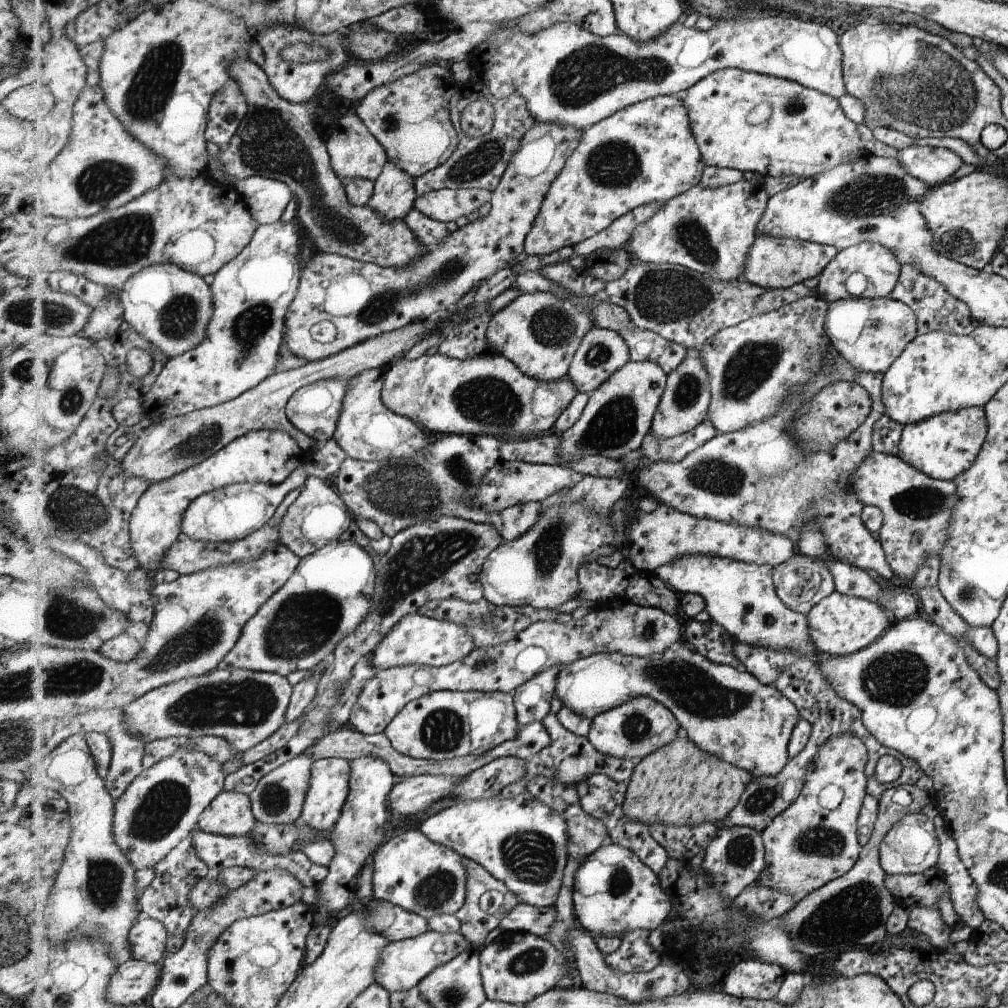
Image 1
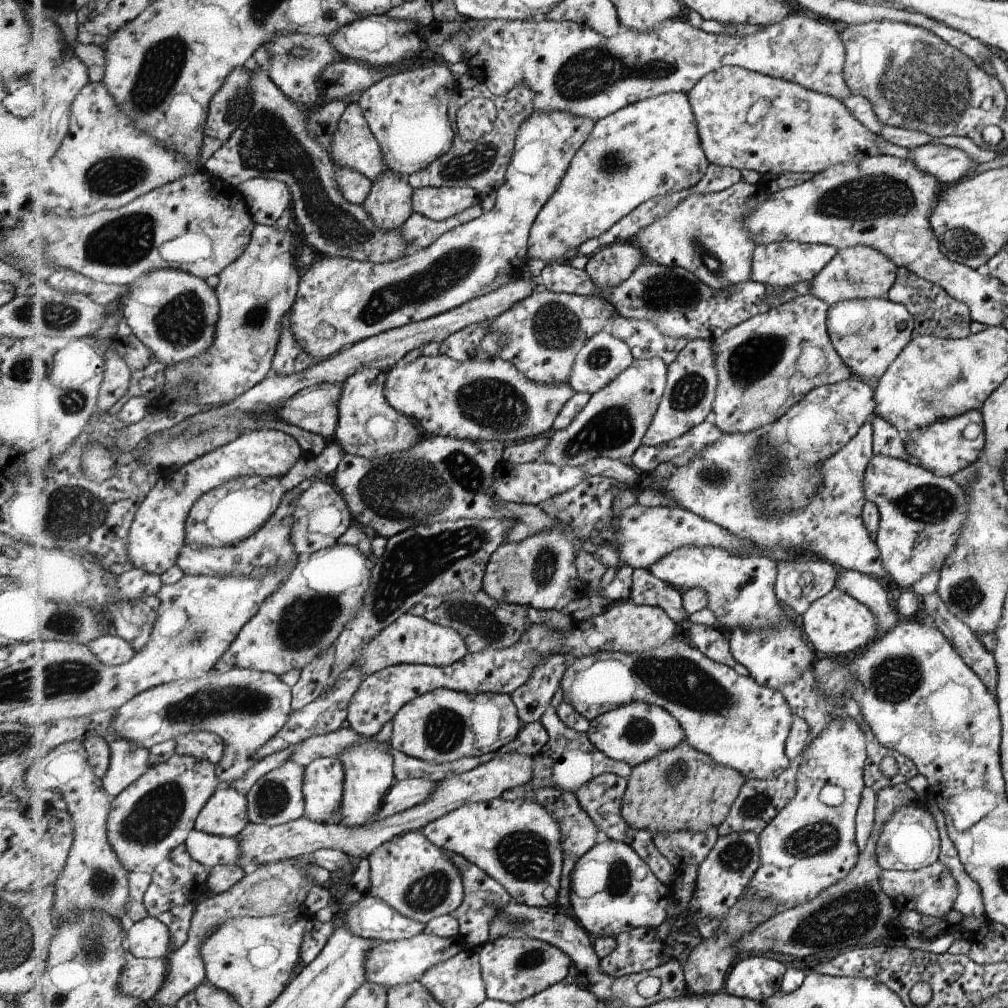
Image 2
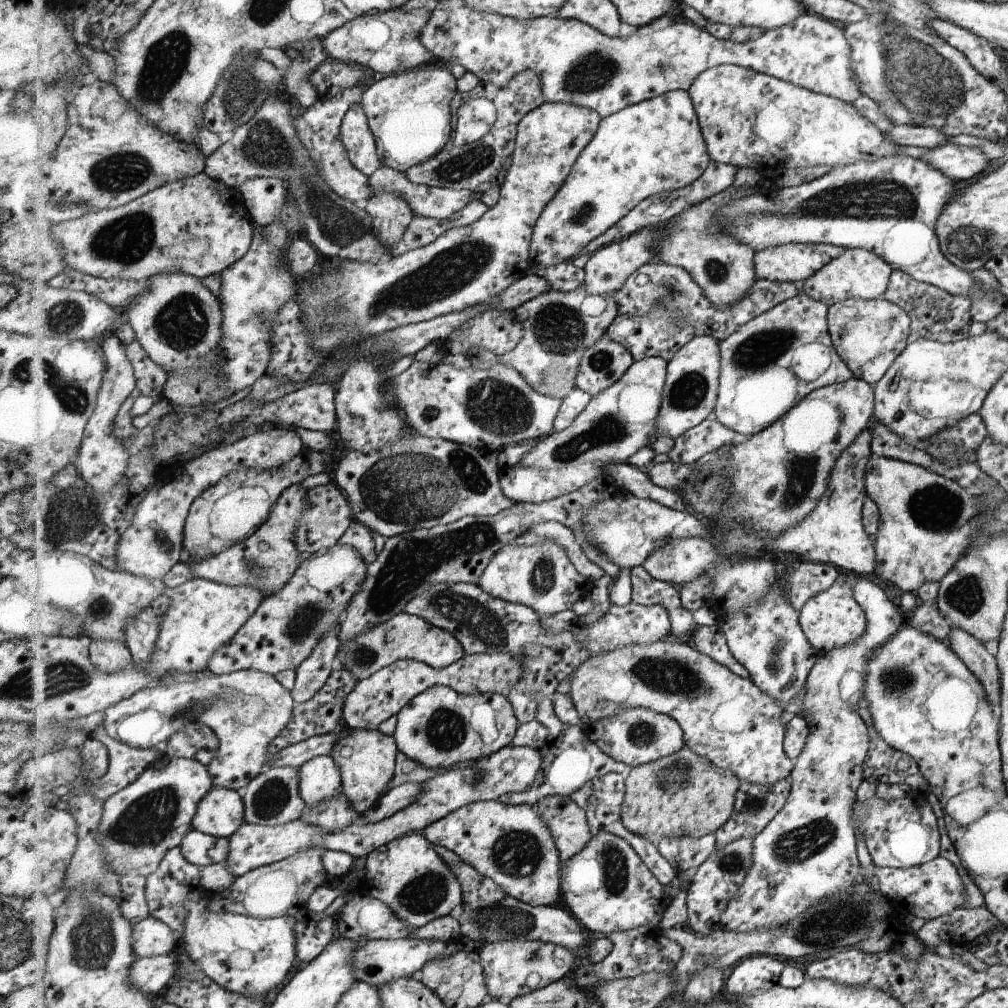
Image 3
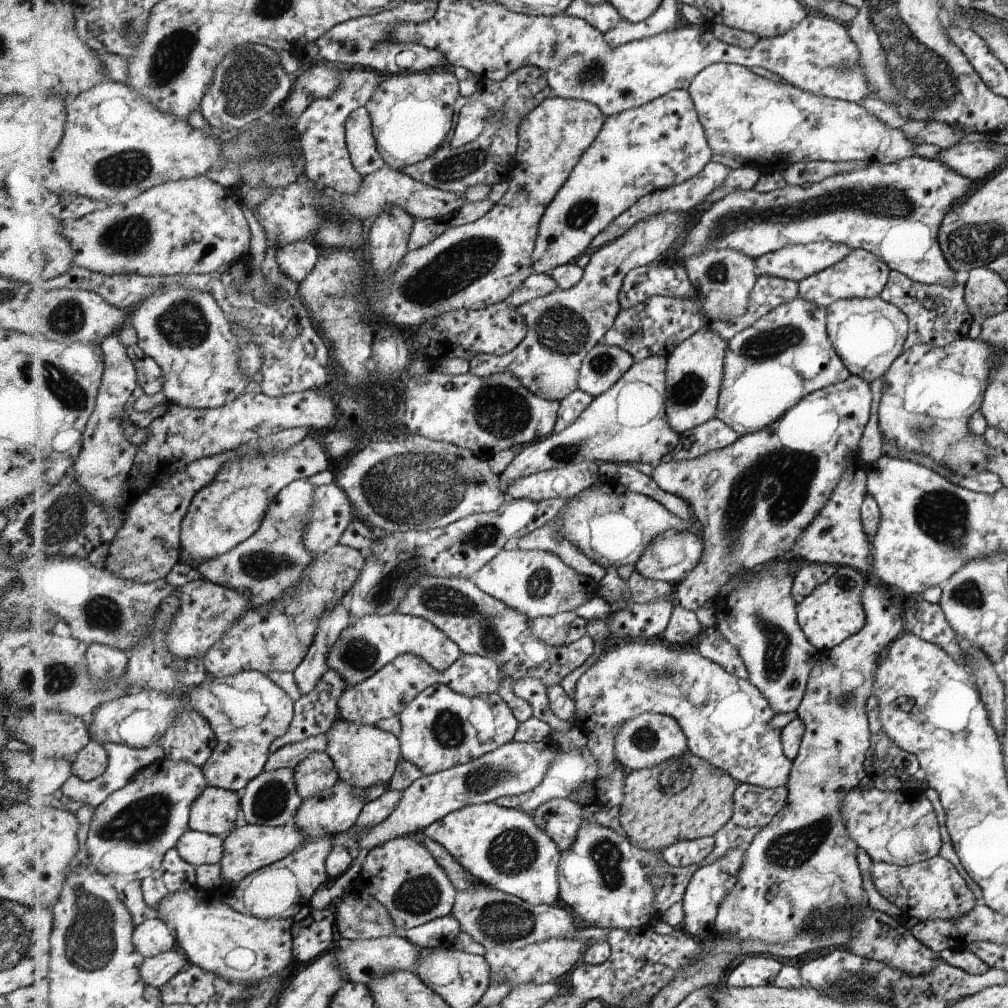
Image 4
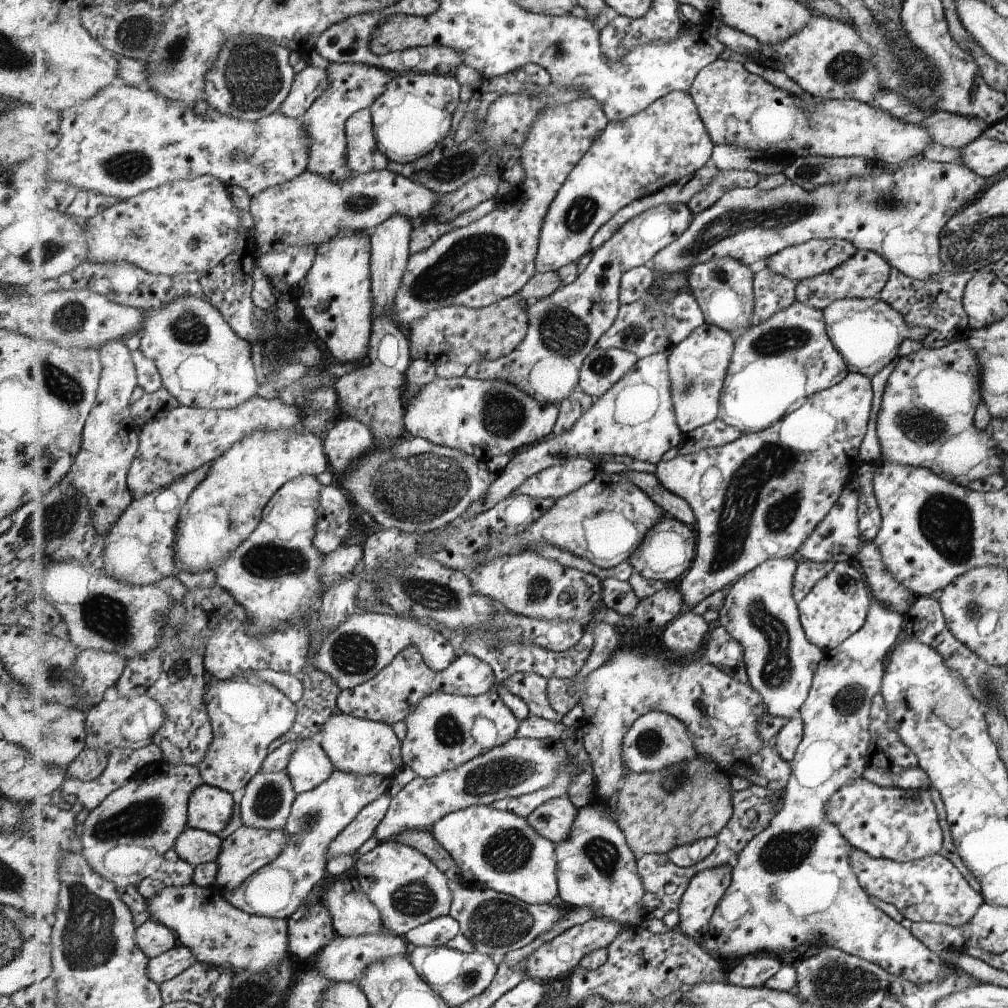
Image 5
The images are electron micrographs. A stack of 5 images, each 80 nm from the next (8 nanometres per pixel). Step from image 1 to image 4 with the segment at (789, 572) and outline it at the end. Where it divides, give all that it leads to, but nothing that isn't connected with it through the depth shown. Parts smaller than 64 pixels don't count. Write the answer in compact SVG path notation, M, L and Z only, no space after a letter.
M809 563L802 567L794 577L792 595L801 604L805 598L822 584L825 584L835 573L838 567L834 564Z

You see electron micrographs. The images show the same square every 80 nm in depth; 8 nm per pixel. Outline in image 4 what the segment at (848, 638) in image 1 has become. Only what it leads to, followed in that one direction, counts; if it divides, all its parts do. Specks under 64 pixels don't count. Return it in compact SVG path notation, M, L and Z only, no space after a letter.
M837 566L836 573L825 584L818 586L813 594L798 604L798 618L808 639L821 651L830 651L844 640L860 632L866 625L864 590L867 574L848 566Z

